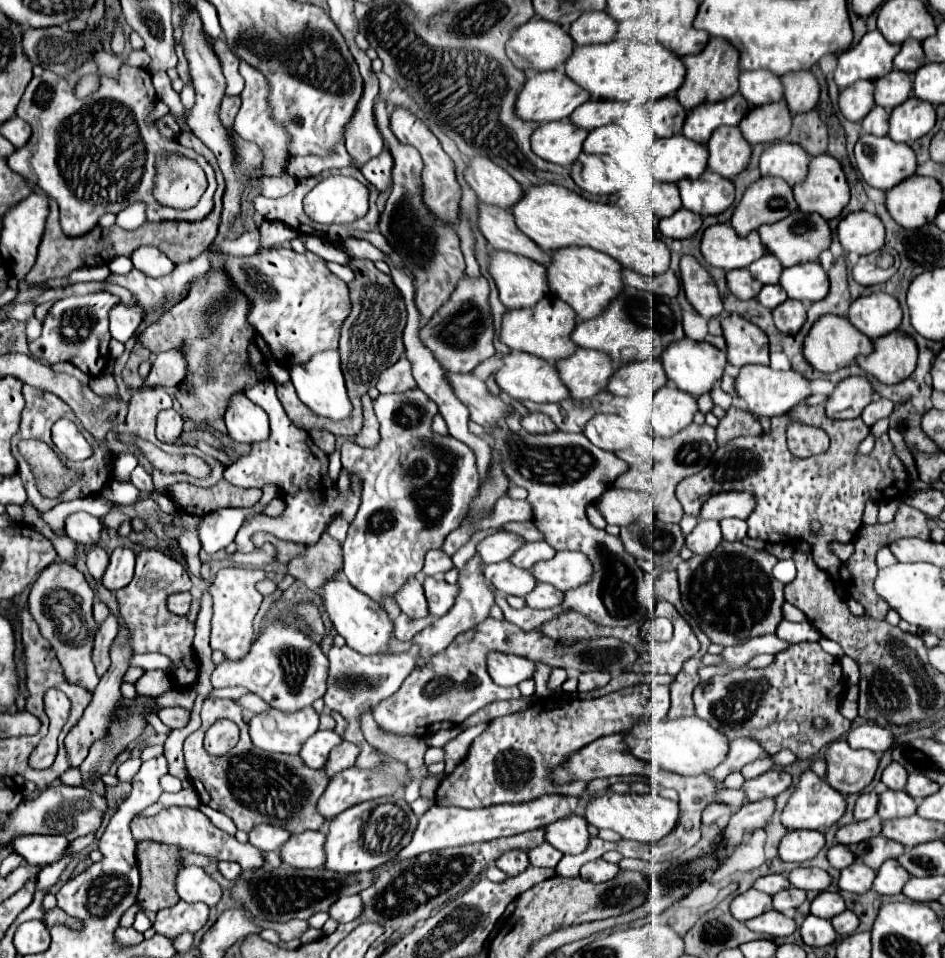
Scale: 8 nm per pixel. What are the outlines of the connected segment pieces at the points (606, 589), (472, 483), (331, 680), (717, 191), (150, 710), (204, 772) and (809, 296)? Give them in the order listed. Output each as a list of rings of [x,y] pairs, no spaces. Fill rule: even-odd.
[[[497,426],[491,430],[491,436],[493,448],[501,456],[503,470],[509,480],[527,488],[527,502],[533,508],[535,526],[545,534],[545,540],[557,550],[567,548],[587,554],[595,568],[593,580],[587,586],[565,592],[563,604],[547,610],[533,610],[529,606],[515,610],[507,604],[503,594],[495,592],[495,604],[503,610],[505,620],[517,624],[521,630],[537,630],[541,624],[569,610],[577,610],[591,622],[603,626],[629,626],[633,622],[641,622],[647,614],[651,616],[655,610],[653,580],[645,580],[645,572],[637,566],[635,558],[623,550],[619,538],[605,530],[597,530],[585,516],[585,508],[595,502],[599,494],[611,488],[613,482],[629,470],[629,466],[613,452],[593,446],[583,434],[563,434],[561,430],[553,434],[527,434],[525,430],[521,430],[521,434],[513,434],[507,428]]]
[[[419,388],[399,394],[379,394],[373,400],[373,410],[381,424],[379,444],[373,448],[359,448],[359,444],[347,440],[341,446],[343,468],[349,474],[355,472],[363,482],[361,506],[349,526],[347,540],[343,542],[343,574],[353,588],[383,604],[385,596],[393,598],[395,590],[399,590],[409,576],[417,576],[421,572],[425,554],[433,548],[441,548],[445,536],[467,516],[467,506],[479,488],[479,474],[475,454],[467,444],[449,434],[441,436],[431,430],[433,416],[439,408]]]
[[[331,646],[325,654],[329,660],[329,678],[327,678],[327,694],[323,696],[325,706],[339,712],[347,720],[347,728],[343,732],[343,738],[349,742],[355,742],[361,746],[361,754],[357,758],[359,768],[375,768],[385,756],[367,744],[367,740],[361,734],[359,718],[363,712],[371,712],[373,706],[377,706],[381,700],[395,694],[403,680],[413,672],[417,658],[419,658],[419,646],[411,646],[407,652],[391,654],[391,656],[363,656],[349,646]]]
[[[705,170],[695,180],[681,180],[679,190],[683,206],[701,216],[721,214],[735,200],[733,182],[711,170]]]
[[[137,696],[133,700],[127,700],[127,698],[121,698],[119,702],[119,708],[115,708],[113,716],[111,716],[111,722],[109,722],[109,728],[107,728],[107,734],[103,738],[99,738],[99,742],[93,742],[91,748],[89,748],[89,754],[87,758],[83,760],[83,764],[79,766],[81,770],[81,776],[83,776],[83,788],[99,794],[99,796],[105,796],[107,792],[107,786],[105,782],[101,780],[103,774],[107,774],[111,770],[111,766],[115,764],[117,756],[129,746],[133,744],[145,730],[147,726],[147,716],[149,714],[157,714],[159,712],[159,706],[155,704],[155,698],[149,698],[149,696]]]
[[[207,698],[201,712],[203,724],[197,732],[185,740],[185,764],[189,778],[199,780],[209,792],[209,806],[227,814],[239,830],[251,830],[257,824],[271,824],[289,830],[289,834],[301,834],[305,830],[319,830],[325,818],[317,812],[317,800],[329,784],[325,770],[309,768],[299,756],[271,754],[255,748],[251,744],[247,724],[241,718],[241,708],[233,700]],[[215,720],[233,720],[239,730],[239,742],[223,756],[211,756],[203,748],[203,736]]]
[[[805,262],[785,268],[779,284],[785,288],[789,298],[801,302],[823,300],[829,292],[829,278],[819,262]]]

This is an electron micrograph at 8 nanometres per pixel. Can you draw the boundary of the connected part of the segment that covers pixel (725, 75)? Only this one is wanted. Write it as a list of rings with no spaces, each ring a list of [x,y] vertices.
[[[711,38],[701,54],[683,58],[683,64],[687,68],[687,76],[683,86],[677,90],[677,98],[689,110],[705,102],[721,102],[739,90],[739,52],[727,38]]]

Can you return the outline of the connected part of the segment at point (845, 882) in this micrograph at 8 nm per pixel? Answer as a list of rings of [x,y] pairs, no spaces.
[[[855,862],[847,868],[841,870],[841,878],[839,878],[839,888],[853,892],[853,894],[865,894],[873,888],[873,880],[875,880],[875,870],[871,870],[869,866],[865,866],[863,862]]]

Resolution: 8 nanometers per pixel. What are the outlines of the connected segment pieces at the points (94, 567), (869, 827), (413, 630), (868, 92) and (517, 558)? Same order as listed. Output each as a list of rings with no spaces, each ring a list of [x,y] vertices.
[[[91,546],[89,552],[87,552],[87,568],[89,568],[89,574],[95,580],[101,580],[107,564],[109,564],[109,554],[103,548],[99,548],[99,546]]]
[[[873,816],[863,822],[853,822],[853,824],[847,824],[837,830],[837,842],[847,844],[847,846],[859,844],[859,842],[869,840],[873,836],[879,836],[881,828],[883,828],[883,820],[879,816]]]
[[[401,614],[401,616],[395,620],[395,632],[393,632],[393,634],[395,634],[397,640],[409,642],[409,640],[413,640],[413,636],[415,636],[417,632],[421,632],[421,630],[427,628],[427,626],[431,626],[431,616],[413,620],[413,618]]]
[[[855,82],[853,86],[841,90],[839,108],[843,116],[851,122],[861,122],[873,108],[873,82]]]
[[[527,542],[519,552],[511,556],[511,562],[519,568],[531,570],[537,562],[549,560],[551,556],[555,556],[555,550],[547,546],[547,542]]]

